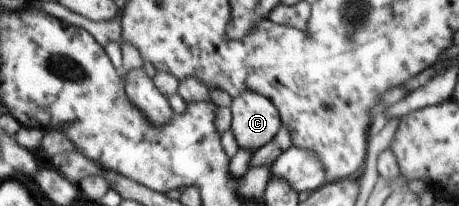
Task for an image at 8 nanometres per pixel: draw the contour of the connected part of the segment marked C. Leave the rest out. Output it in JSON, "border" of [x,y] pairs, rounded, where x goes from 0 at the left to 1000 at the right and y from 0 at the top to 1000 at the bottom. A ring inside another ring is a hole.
{"border":[[[534,442],[508,500],[505,631],[529,723],[556,743],[612,646],[619,578],[610,529],[577,456]]]}

